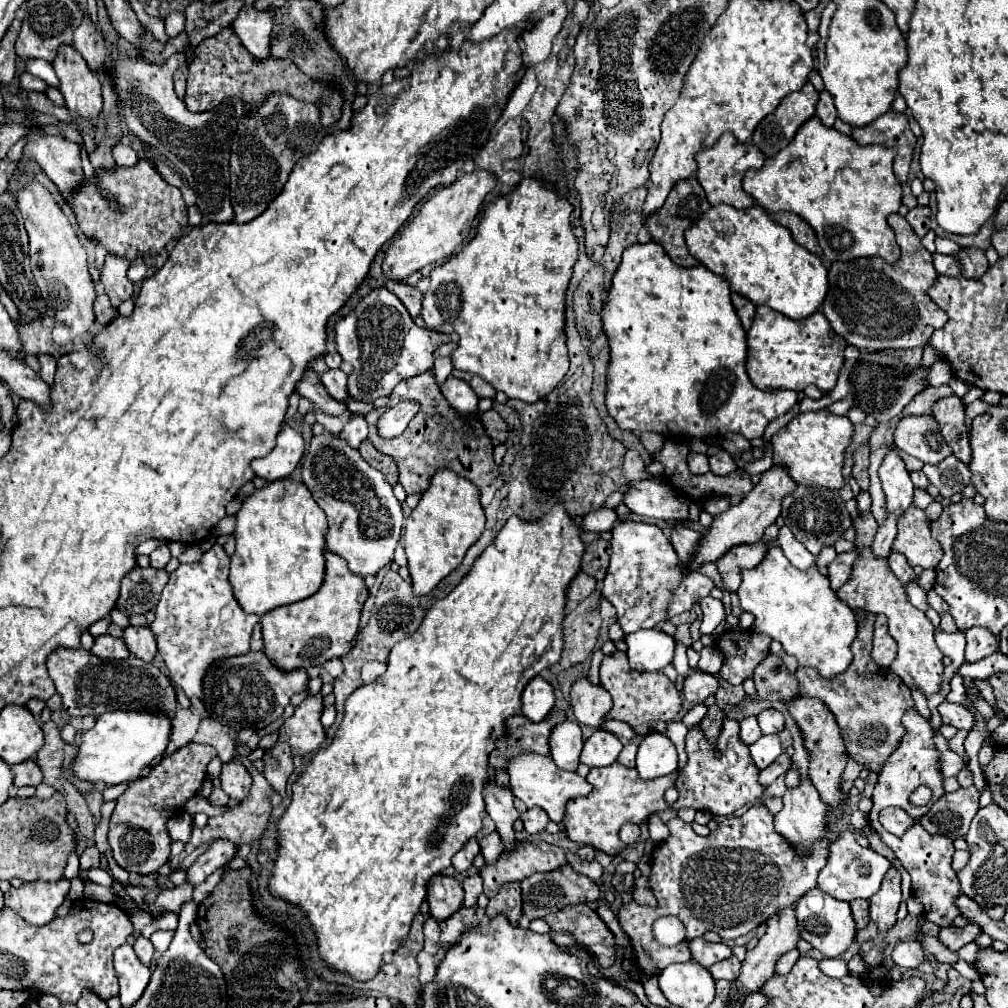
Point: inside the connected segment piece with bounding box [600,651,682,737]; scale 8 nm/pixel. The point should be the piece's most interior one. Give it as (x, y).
(641, 699)

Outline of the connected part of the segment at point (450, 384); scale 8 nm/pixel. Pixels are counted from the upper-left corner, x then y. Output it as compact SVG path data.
M450 375L444 381L444 387L440 387L440 389L442 389L442 395L448 399L448 403L458 413L472 413L472 411L478 409L478 397L466 381L456 379L454 375Z

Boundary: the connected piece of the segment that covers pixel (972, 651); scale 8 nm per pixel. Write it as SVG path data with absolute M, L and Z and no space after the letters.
M972 627L966 631L966 661L976 663L998 651L998 639L984 627Z

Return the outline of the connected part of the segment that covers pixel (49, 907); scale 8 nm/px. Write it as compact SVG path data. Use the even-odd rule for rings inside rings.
M64 877L54 883L48 881L22 883L22 887L6 891L6 905L16 909L18 915L28 923L40 927L56 917L56 909L66 899L68 889L70 881Z

